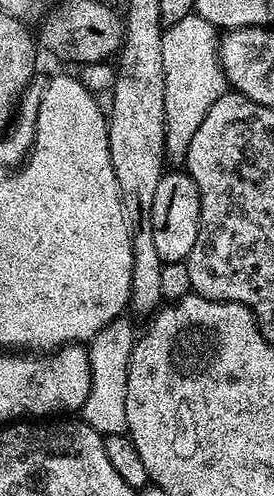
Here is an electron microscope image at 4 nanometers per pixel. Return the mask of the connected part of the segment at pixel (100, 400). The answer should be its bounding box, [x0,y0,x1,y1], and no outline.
[78,315,138,437]

